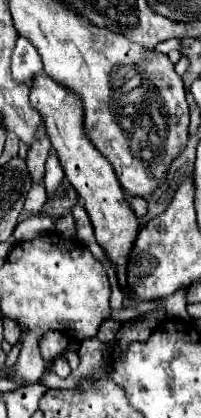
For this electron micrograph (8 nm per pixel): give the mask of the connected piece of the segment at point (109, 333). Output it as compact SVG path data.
M106 320L104 321L99 330L97 337L100 339L103 343L107 344L114 340L116 333L122 327L122 324L124 324L127 321L119 321L119 320Z

